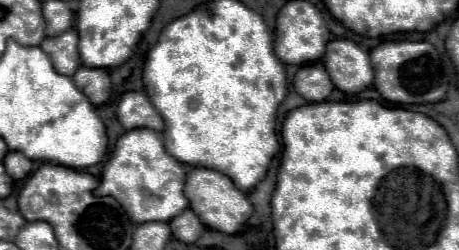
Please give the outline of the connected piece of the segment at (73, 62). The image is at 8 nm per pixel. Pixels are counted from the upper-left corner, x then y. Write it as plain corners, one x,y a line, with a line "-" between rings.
67,29
57,37
45,37
39,47
51,57
55,69
61,75
71,77
81,65
77,43
79,43
79,35
75,35
75,29

